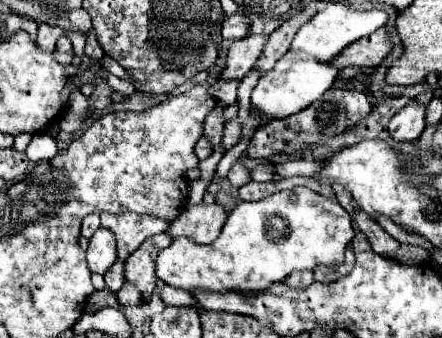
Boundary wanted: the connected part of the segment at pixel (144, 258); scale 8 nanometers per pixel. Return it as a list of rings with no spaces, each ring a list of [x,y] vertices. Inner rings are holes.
[[[162,232],[158,236],[146,238],[146,242],[142,242],[142,246],[134,250],[130,258],[126,258],[126,280],[138,286],[144,300],[148,300],[156,288],[156,280],[158,280],[154,272],[156,256],[162,248],[170,246],[170,242],[172,238],[166,232]]]

